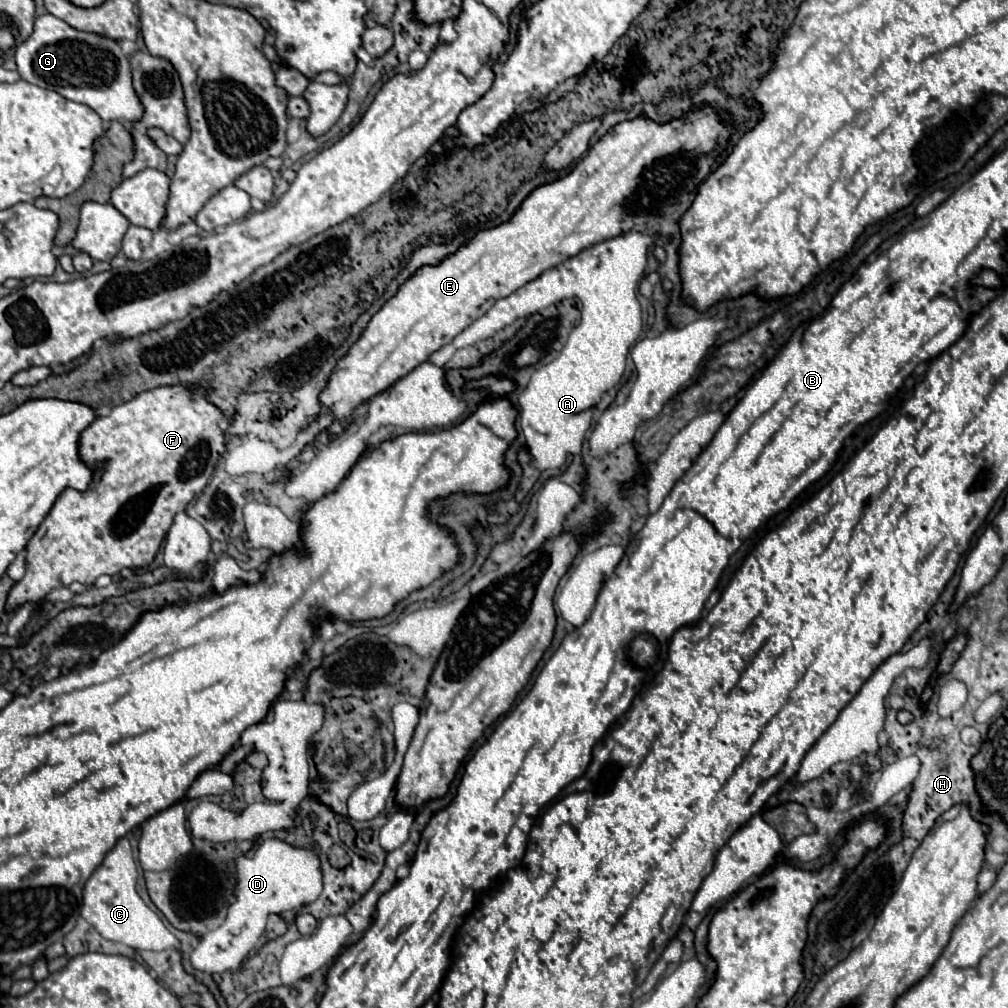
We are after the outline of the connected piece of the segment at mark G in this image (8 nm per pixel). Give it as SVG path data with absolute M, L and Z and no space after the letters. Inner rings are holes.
M54 15L36 17L34 33L16 49L16 65L24 81L88 105L104 123L122 121L132 125L142 115L140 99L136 99L136 93L132 91L128 57L122 53L120 45L100 35L76 31Z

